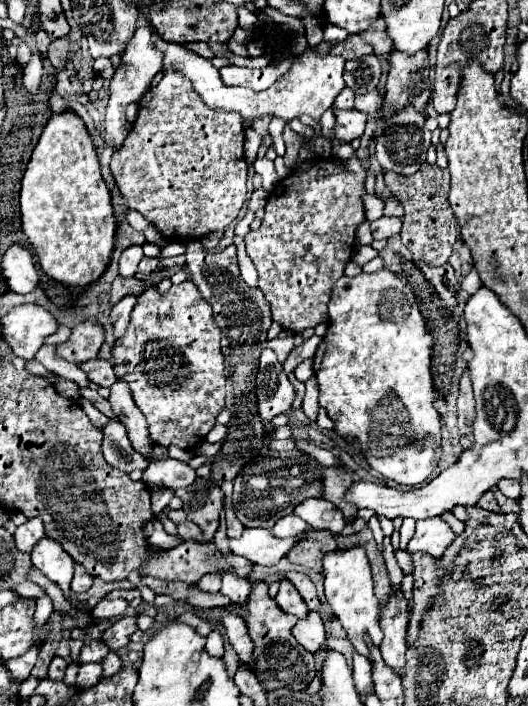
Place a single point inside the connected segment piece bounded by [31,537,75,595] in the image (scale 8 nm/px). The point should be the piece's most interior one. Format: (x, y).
(48, 557)

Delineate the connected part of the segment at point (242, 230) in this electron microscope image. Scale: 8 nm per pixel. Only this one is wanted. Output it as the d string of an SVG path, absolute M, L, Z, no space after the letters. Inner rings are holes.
M247 211L245 217L236 225L234 233L236 236L245 238L250 232L250 224L255 219L255 213Z

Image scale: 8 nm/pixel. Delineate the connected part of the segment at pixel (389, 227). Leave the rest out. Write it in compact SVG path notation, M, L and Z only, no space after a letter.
M381 217L371 221L373 239L389 239L391 235L397 235L399 231L401 231L401 219L397 217Z

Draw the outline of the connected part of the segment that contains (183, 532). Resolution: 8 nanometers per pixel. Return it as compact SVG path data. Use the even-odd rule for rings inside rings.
M185 521L185 523L179 523L177 525L177 531L179 531L179 537L181 539L193 539L201 545L207 545L209 541L201 541L201 529L197 529L197 525L193 525L193 521Z

